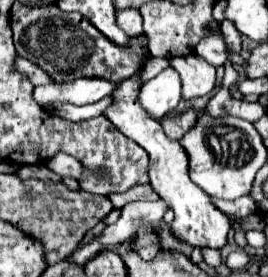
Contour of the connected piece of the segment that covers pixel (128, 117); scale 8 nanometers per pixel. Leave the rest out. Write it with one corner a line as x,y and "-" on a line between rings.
139,70
123,80
113,92
113,104
103,112
105,118
109,118
109,122
113,126
117,126
119,130
123,130
123,134
131,140
135,140
151,158
151,168
149,168
149,178
151,178
151,186
153,190
173,208
175,212
175,220
171,224
171,232
177,240
189,244
189,246
199,246
199,248
215,248
221,250
227,244
227,234
229,234
229,220
223,212
219,212
213,204
211,198
199,190
199,186
195,186
189,178
189,160
185,150
179,146
177,140
171,140
165,136
159,120
151,118
147,114
147,110
143,110
143,106
139,106
137,94
141,90
141,80
139,80

